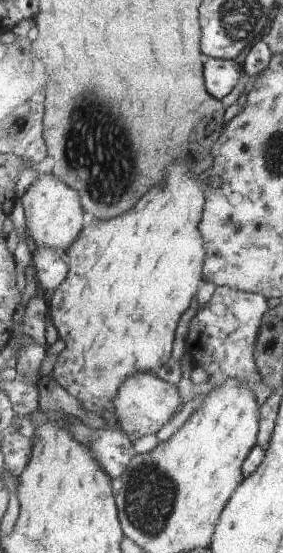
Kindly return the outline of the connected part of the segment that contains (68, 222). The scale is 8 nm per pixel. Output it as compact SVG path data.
M53 172L43 173L38 174L20 201L25 209L29 234L37 246L55 248L66 254L84 228L79 192L55 178Z

